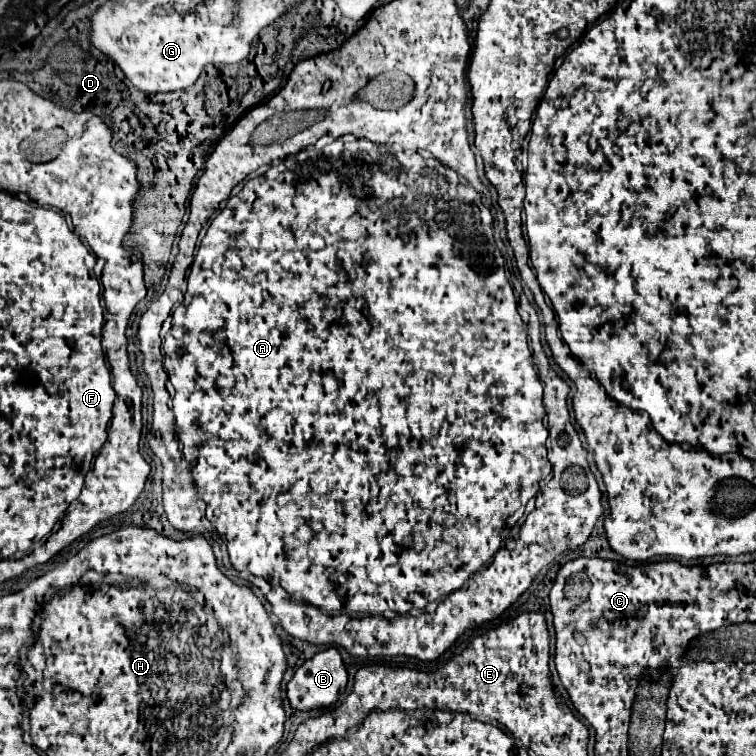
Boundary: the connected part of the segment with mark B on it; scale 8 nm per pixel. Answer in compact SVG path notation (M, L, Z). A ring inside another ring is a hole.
M330 647L326 651L320 651L312 659L308 659L302 667L298 667L294 677L286 685L286 697L294 711L312 711L320 707L330 707L344 693L346 681L348 681L348 675L346 675L342 657L334 647Z

